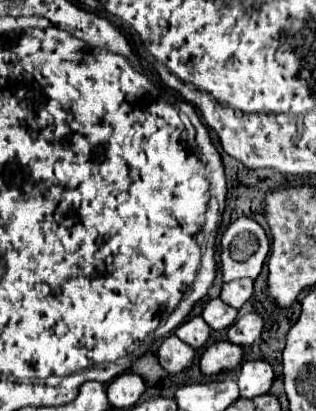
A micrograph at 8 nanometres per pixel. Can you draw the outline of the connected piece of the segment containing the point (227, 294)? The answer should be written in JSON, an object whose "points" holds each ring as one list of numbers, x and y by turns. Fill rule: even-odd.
{"points":[[242,278,242,280,226,282,220,298,230,306,240,308,252,296,252,290,254,290,254,280,252,278]]}

